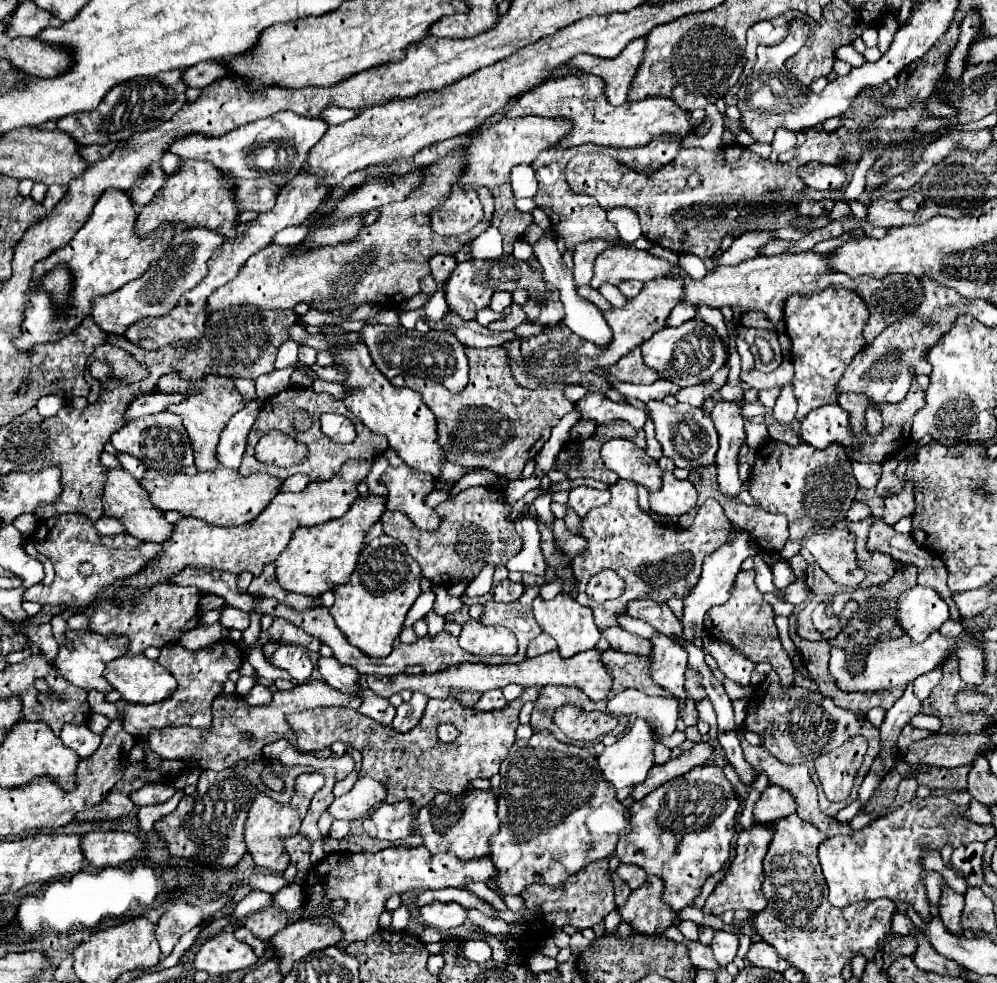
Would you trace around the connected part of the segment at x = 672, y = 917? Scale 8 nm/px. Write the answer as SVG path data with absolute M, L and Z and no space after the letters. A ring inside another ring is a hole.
M649 876L649 886L643 884L641 888L633 890L627 904L621 906L621 918L631 922L635 930L643 934L659 934L669 926L679 922L677 912L663 904L663 882L659 876Z

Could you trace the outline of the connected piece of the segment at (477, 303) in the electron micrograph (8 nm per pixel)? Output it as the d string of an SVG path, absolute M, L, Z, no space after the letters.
M481 260L459 262L443 284L449 310L455 310L463 320L473 320L481 308L489 306L491 294L497 292L497 288L485 286L481 278L483 264Z

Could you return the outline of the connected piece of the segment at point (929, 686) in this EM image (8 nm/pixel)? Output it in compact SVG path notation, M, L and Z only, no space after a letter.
M937 668L937 670L933 670L933 672L927 672L927 674L919 676L919 678L915 678L915 682L913 682L915 696L917 696L919 700L925 700L925 698L931 694L931 690L939 684L939 680L941 680L941 668Z

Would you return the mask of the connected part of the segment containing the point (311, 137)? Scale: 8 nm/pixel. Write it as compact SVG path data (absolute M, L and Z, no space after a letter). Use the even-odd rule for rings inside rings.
M283 110L283 112L277 112L275 116L269 116L269 118L263 118L263 120L255 120L251 124L243 124L239 128L233 128L231 132L227 132L225 136L219 136L219 138L207 138L207 136L201 136L201 134L191 134L191 136L185 136L181 140L177 140L173 146L171 146L171 152L181 156L181 158L195 158L195 160L207 160L211 162L213 166L217 166L221 172L227 172L229 176L233 178L255 178L259 176L261 172L251 164L253 160L253 148L261 142L267 142L267 140L291 140L295 142L295 146L315 146L321 136L327 132L327 124L319 118L307 118L307 116L299 116L291 110Z

